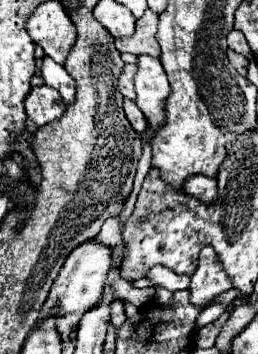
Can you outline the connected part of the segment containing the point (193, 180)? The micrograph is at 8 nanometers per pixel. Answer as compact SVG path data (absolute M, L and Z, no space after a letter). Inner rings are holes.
M201 174L191 176L183 184L183 192L209 204L217 198L217 180L209 178L209 176L201 176Z

